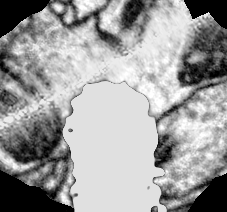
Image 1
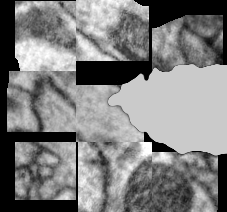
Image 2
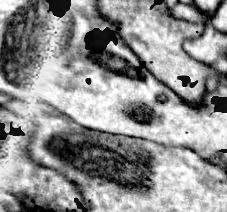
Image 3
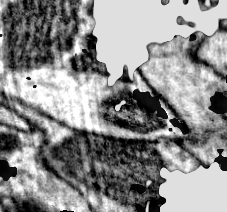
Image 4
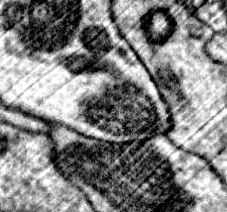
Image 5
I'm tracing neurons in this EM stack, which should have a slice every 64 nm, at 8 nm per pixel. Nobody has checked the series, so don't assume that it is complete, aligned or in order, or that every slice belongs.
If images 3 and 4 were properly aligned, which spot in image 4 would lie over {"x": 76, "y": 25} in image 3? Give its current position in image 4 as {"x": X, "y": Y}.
{"x": 78, "y": 36}

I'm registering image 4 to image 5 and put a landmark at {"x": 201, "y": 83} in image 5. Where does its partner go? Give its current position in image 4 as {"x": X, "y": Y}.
{"x": 201, "y": 89}

